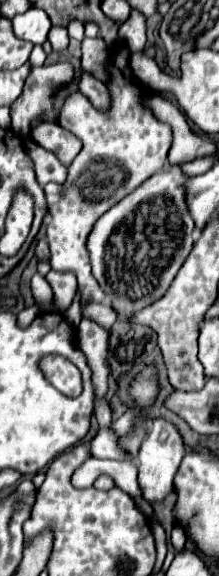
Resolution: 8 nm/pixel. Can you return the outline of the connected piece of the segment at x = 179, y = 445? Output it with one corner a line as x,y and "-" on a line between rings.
154,418
152,428
148,430
148,436
144,438
140,452
138,452
138,482
144,490
144,500
156,502
162,500
174,486
174,476
178,472
178,466
186,454
186,444
180,434
180,430
166,418

